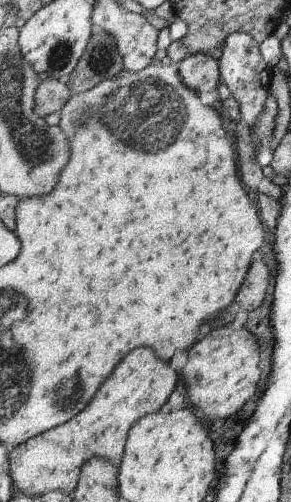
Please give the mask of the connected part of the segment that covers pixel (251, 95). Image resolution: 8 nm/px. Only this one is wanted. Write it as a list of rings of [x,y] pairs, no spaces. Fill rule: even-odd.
[[[235,31],[226,36],[220,56],[220,82],[229,88],[233,98],[239,103],[239,118],[250,128],[259,120],[266,108],[267,82],[269,72],[261,56],[260,44],[251,33]],[[263,74],[263,78],[261,78]]]

